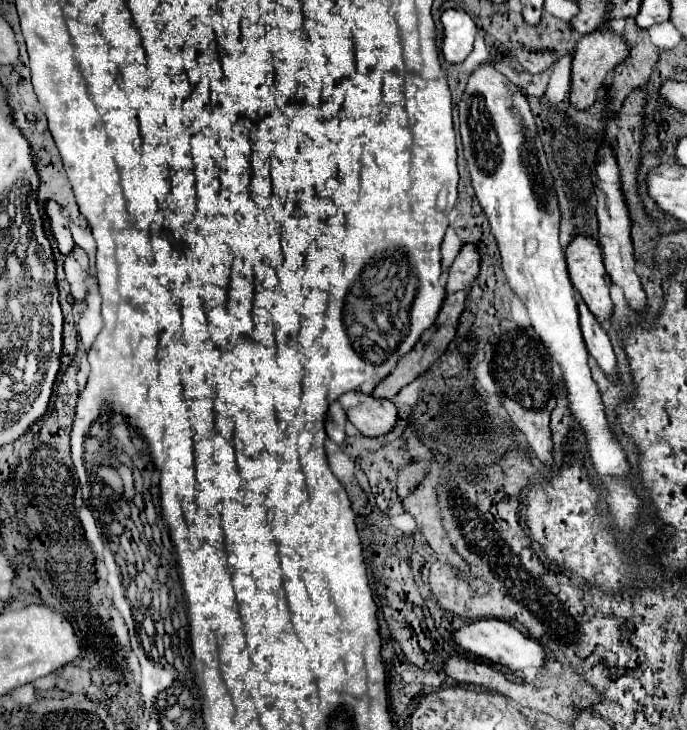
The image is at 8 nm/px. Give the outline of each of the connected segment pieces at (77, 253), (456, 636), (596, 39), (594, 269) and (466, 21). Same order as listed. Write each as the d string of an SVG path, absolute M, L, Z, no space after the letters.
M74 247L74 251L66 257L64 261L66 269L66 279L70 283L70 293L76 301L84 301L88 297L86 289L86 279L90 277L90 265L88 265L88 255L80 249Z
M480 619L480 621L472 621L456 631L452 631L452 641L462 647L464 651L470 651L478 657L486 657L490 659L492 663L498 663L506 669L512 669L512 671L520 671L524 667L536 667L540 669L546 659L544 659L544 649L540 647L538 641L530 639L530 637L524 637L516 627L512 627L510 623L506 621L500 621L500 619Z
M600 27L594 33L588 33L582 37L582 41L576 45L574 59L572 59L572 87L570 87L570 105L574 105L578 111L586 111L596 103L596 95L604 85L604 77L610 69L614 69L624 57L628 55L628 45L610 29Z
M574 235L566 247L566 261L570 279L586 301L588 309L596 315L598 321L604 321L612 315L612 299L608 293L610 277L602 263L602 249L598 241L590 235Z
M446 9L442 13L442 25L444 25L444 45L442 45L444 59L448 63L464 61L474 45L476 35L474 21L466 11Z

